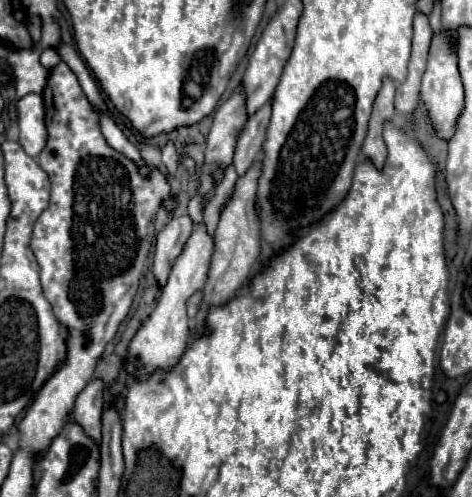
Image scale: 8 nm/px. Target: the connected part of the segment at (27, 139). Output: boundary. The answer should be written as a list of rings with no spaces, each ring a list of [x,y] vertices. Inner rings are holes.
[[[29,93],[21,97],[17,103],[17,125],[19,125],[19,143],[25,153],[37,157],[47,143],[47,127],[45,127],[45,109],[43,99],[37,93]]]

